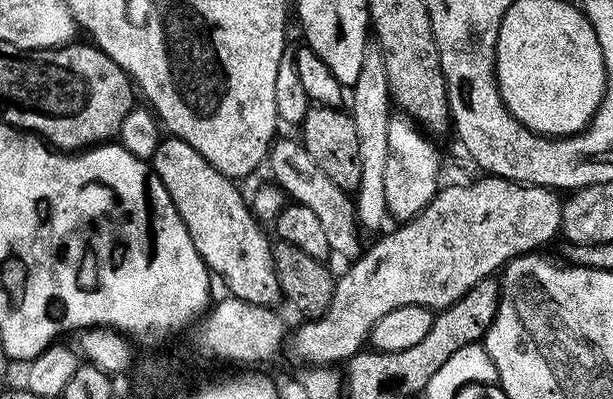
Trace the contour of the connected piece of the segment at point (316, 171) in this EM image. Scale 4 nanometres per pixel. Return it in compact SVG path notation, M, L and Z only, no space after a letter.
M280 139L273 141L268 155L268 167L270 166L276 186L291 201L309 206L310 210L318 215L333 255L344 256L346 260L355 259L362 250L358 236L360 227L356 219L355 201L345 189L326 177L326 174L319 169L318 162L314 161L301 141Z

